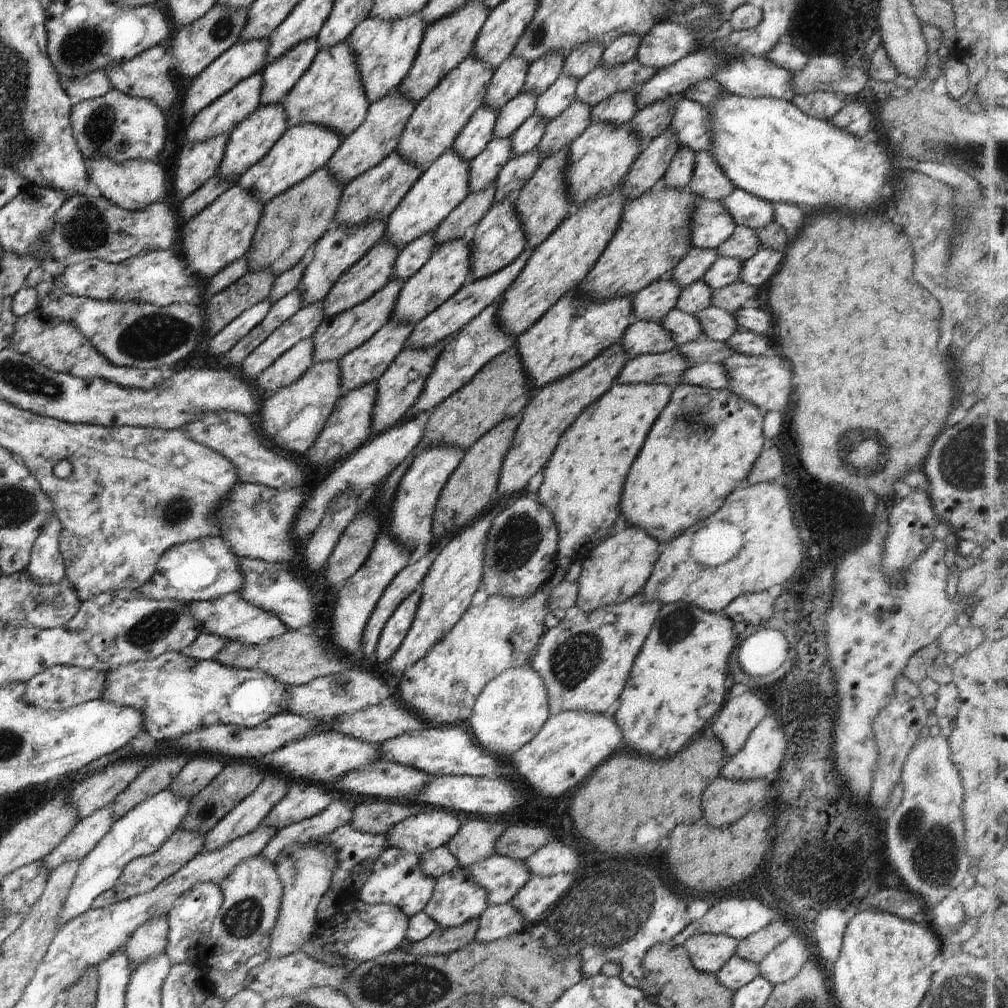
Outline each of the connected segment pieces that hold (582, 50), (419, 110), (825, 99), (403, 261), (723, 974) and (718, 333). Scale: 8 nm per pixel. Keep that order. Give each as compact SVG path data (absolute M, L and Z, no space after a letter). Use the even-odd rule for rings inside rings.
M584 43L575 48L564 60L562 74L576 80L584 78L601 62L605 46L598 43Z
M472 54L447 75L444 75L438 86L416 103L395 152L413 165L426 167L449 151L464 125L483 105L484 95L493 74L494 69Z
M816 91L807 95L796 95L792 102L804 114L828 121L835 112L847 104L848 100L839 94Z
M428 233L408 243L396 257L393 270L393 278L401 281L408 280L430 260L436 244L433 233Z
M736 954L725 962L715 975L722 986L735 992L759 976L759 963L743 959Z
M712 305L693 315L696 317L696 320L701 323L703 336L713 341L726 343L728 338L730 338L736 330L740 330L731 313Z

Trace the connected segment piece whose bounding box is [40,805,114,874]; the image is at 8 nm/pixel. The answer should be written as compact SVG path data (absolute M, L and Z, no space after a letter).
M106 805L104 809L78 821L66 838L40 861L49 874L64 863L86 858L110 830L114 822L111 812L111 806Z

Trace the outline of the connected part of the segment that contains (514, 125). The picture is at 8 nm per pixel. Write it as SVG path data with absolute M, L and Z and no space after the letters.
M521 92L509 100L498 112L494 125L493 138L503 139L512 136L518 128L534 115L537 96Z

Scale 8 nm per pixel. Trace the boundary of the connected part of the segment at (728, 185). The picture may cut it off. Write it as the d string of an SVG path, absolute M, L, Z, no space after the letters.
M697 151L696 166L693 178L690 179L686 191L708 200L717 200L728 196L735 187L724 171L717 165L712 154L706 151Z

